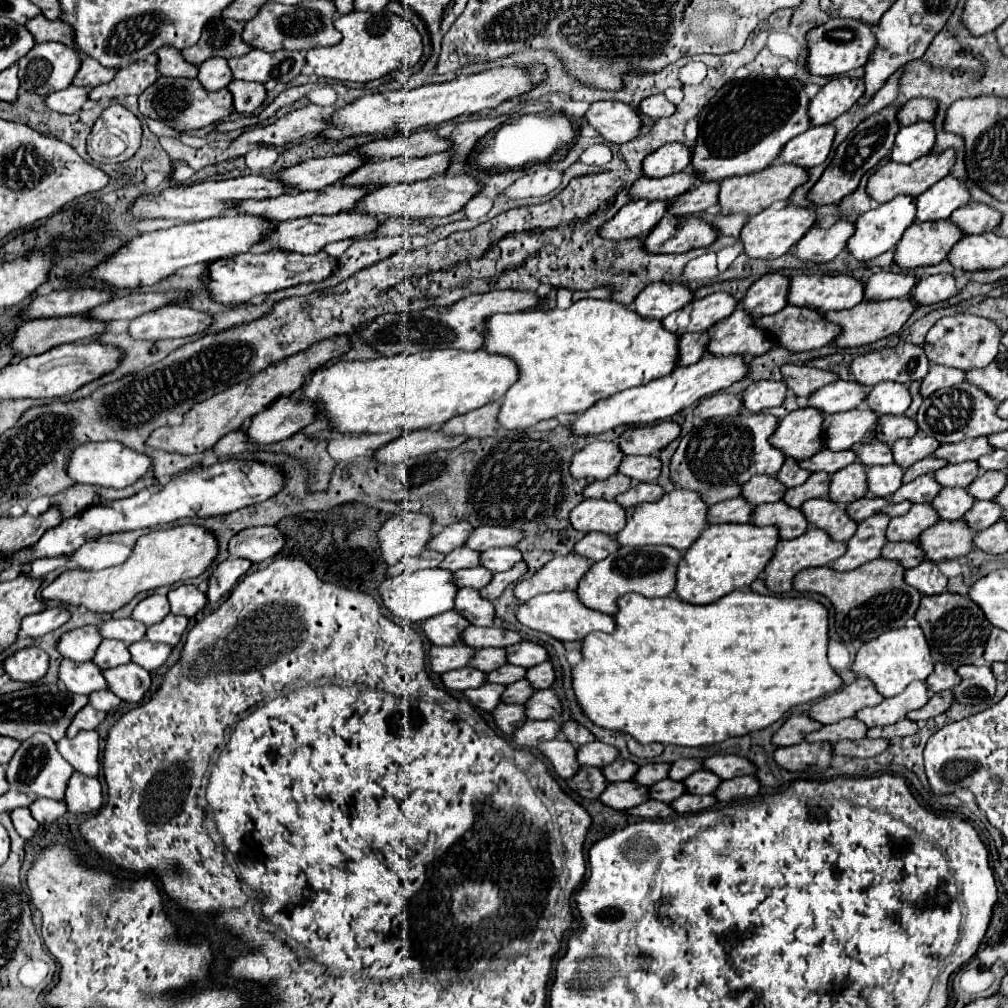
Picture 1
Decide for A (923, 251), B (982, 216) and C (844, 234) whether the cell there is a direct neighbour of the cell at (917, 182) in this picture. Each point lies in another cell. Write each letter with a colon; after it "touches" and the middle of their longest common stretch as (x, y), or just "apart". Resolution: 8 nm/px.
A: apart
B: apart
C: apart

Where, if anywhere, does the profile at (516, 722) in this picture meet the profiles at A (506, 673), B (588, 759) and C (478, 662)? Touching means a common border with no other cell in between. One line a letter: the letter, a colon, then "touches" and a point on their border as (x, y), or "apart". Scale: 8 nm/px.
A: apart
B: apart
C: apart

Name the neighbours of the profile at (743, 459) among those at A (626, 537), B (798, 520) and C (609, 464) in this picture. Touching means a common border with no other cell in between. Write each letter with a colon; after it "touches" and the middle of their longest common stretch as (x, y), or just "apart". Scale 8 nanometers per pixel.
A: touches (689, 489)
B: apart
C: apart

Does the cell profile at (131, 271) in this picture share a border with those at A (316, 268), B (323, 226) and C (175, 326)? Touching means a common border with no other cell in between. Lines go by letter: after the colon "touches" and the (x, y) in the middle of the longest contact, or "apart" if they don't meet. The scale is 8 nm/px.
A: touches (228, 256)
B: touches (272, 232)
C: apart

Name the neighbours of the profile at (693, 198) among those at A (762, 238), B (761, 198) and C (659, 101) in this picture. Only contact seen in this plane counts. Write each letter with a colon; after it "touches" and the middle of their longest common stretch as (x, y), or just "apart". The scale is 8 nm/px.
A: apart
B: touches (718, 194)
C: apart

